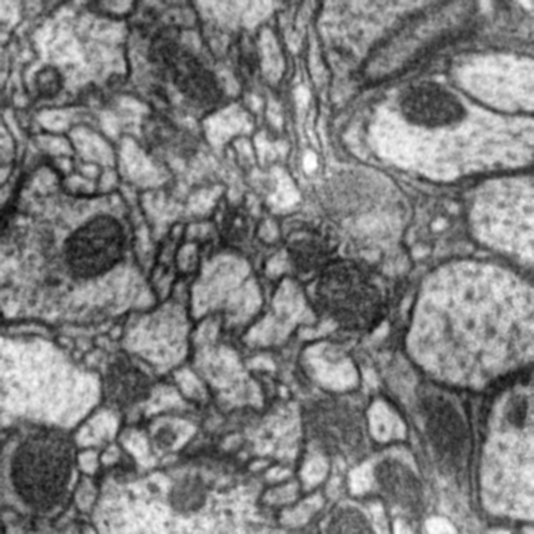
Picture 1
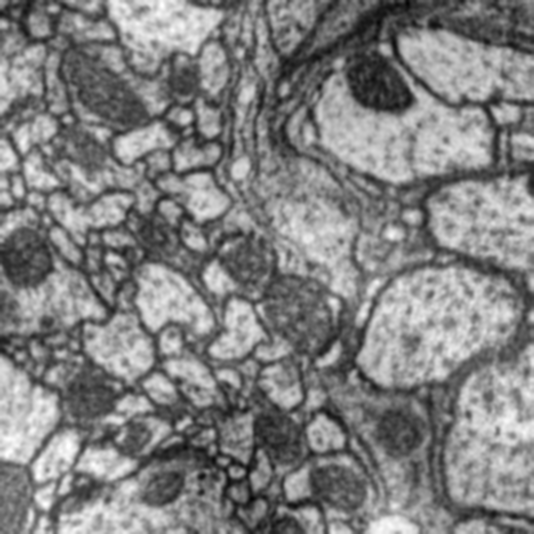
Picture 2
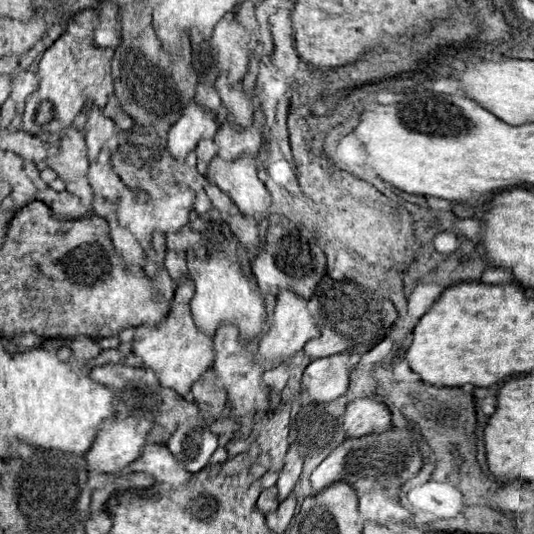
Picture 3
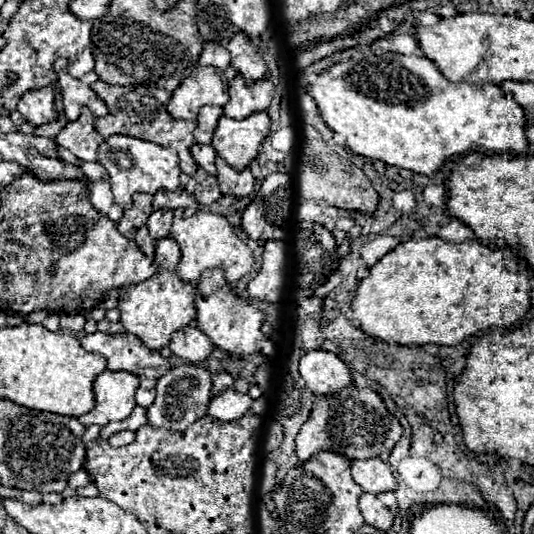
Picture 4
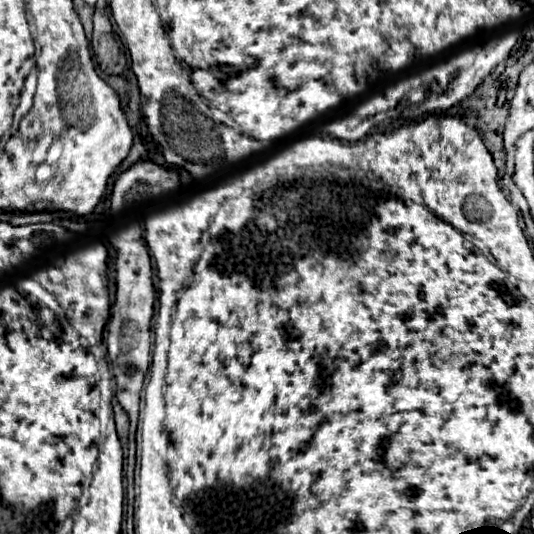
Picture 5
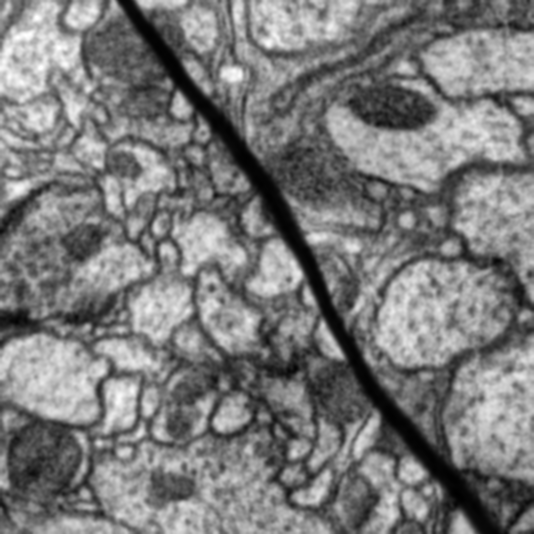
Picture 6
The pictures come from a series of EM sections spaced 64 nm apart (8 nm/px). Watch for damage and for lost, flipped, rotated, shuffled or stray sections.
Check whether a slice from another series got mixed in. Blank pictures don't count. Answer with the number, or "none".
5

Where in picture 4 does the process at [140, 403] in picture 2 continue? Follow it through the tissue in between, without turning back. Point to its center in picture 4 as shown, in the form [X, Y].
[124, 353]

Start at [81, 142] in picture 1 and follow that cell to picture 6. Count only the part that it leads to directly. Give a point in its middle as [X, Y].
[38, 119]

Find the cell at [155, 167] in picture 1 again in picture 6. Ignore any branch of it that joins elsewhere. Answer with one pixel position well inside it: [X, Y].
[90, 147]

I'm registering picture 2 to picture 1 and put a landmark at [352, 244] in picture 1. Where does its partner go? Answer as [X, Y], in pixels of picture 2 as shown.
[293, 259]

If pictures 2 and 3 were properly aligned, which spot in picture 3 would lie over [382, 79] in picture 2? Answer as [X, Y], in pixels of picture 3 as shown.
[435, 109]

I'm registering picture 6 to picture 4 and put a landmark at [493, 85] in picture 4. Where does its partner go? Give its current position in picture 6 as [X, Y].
[488, 97]

